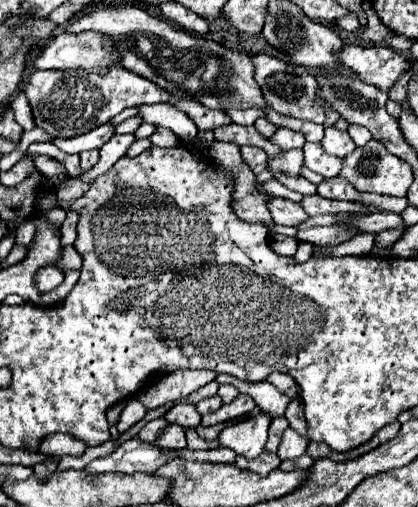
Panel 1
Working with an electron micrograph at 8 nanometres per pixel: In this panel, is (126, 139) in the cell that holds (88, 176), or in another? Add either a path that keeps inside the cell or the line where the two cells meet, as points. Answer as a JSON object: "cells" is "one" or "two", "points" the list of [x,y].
{"cells":"one","points":[[120,148]]}

